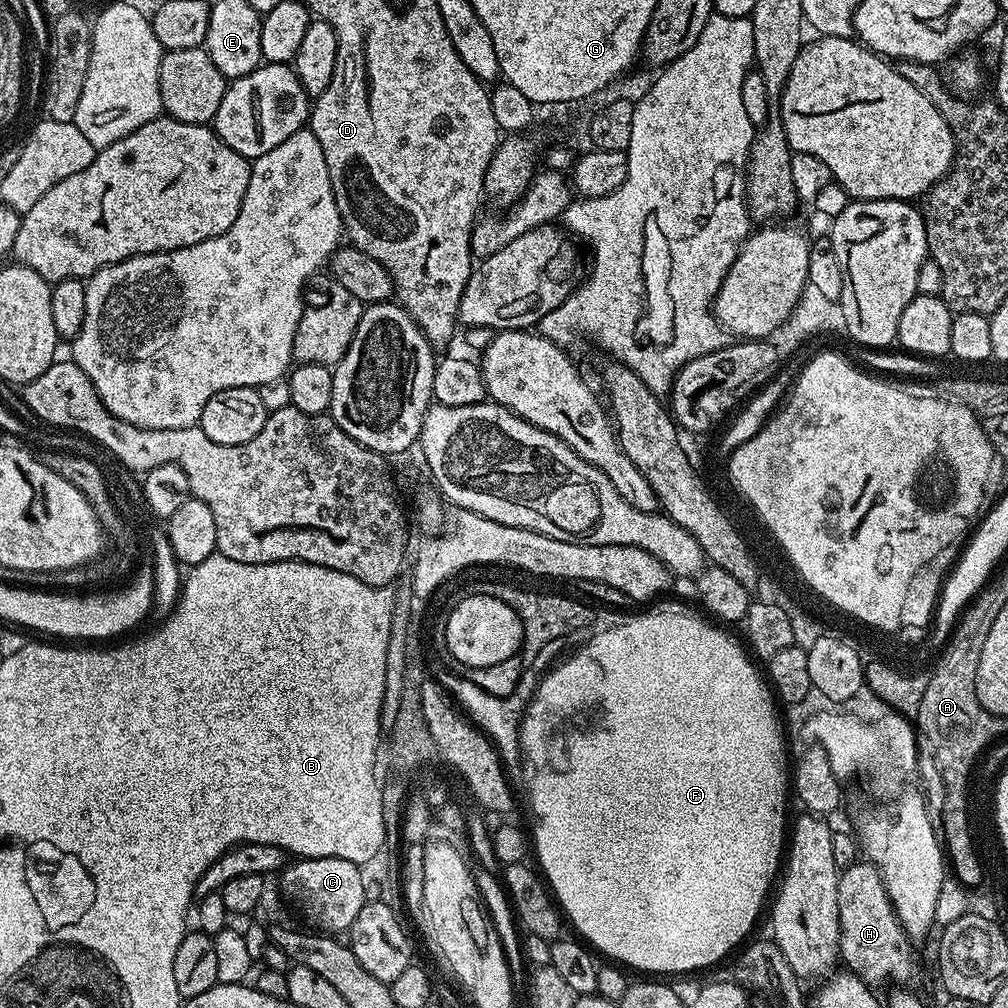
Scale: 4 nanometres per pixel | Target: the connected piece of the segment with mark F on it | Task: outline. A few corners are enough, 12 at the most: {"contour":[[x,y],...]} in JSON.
{"contour":[[680,604],[514,694],[455,672],[597,953],[749,939],[790,824],[777,701]]}

